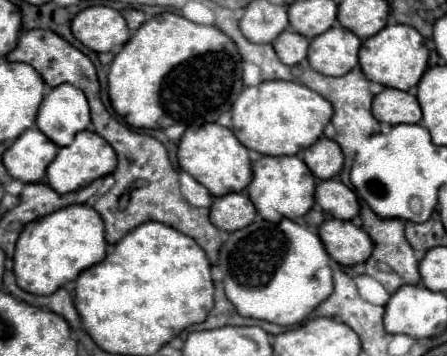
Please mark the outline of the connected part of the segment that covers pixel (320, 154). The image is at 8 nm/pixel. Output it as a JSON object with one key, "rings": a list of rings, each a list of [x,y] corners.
{"rings":[[[321,136],[313,146],[303,150],[303,160],[319,180],[329,180],[341,172],[343,152],[335,140]]]}

